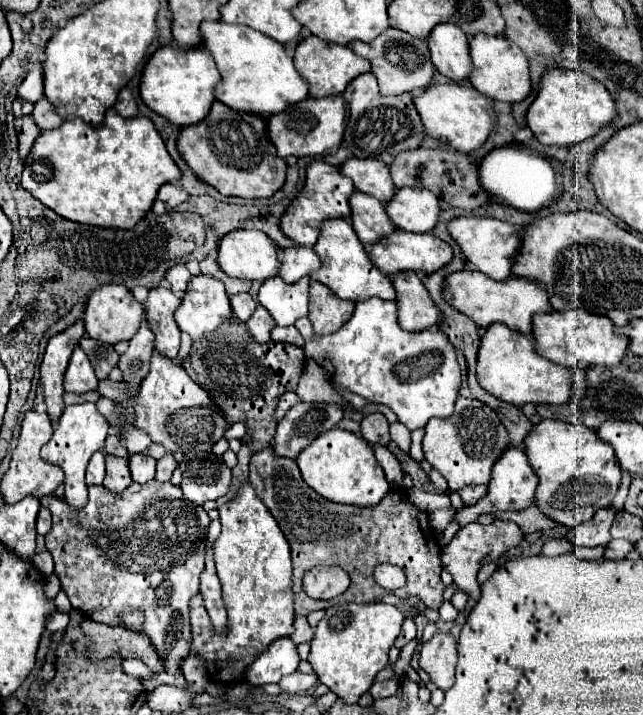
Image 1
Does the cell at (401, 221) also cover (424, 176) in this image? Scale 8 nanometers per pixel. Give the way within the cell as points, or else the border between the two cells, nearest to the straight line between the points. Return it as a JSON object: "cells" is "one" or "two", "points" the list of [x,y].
{"cells":"two","points":[[396,188],[402,189],[403,187],[424,187],[426,190],[432,191],[440,199],[441,205],[443,205],[444,207]]}

